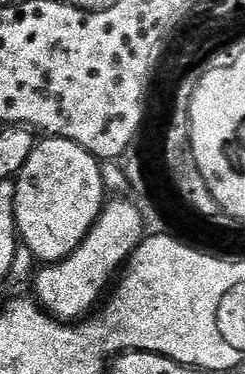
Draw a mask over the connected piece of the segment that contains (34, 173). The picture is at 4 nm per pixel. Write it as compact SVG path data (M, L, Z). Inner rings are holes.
M43 137L16 181L17 236L21 245L25 249L27 246L42 264L64 261L86 239L108 201L99 159L80 148L80 144L63 138Z

